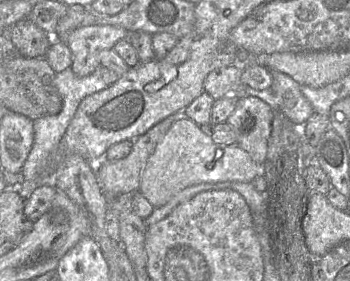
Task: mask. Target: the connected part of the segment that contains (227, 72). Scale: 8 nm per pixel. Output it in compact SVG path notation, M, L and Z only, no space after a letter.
M233 65L212 70L205 78L204 91L214 100L237 95L242 87L242 71Z

